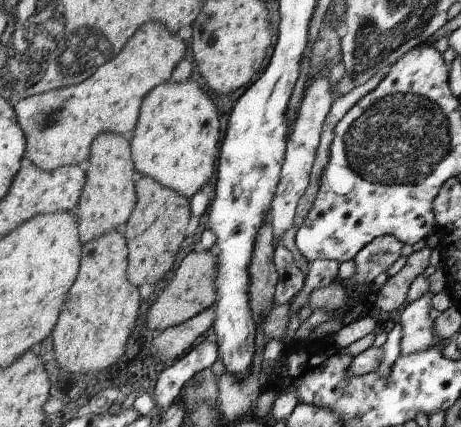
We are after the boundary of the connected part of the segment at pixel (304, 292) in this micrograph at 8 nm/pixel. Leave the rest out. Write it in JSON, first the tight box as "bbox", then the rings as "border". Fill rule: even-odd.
{"bbox":[289,260,340,317],"border":[[[314,260],[309,264],[304,278],[304,288],[298,292],[291,305],[289,317],[294,315],[308,302],[310,294],[317,289],[329,286],[338,279],[340,263],[338,260]]]}

